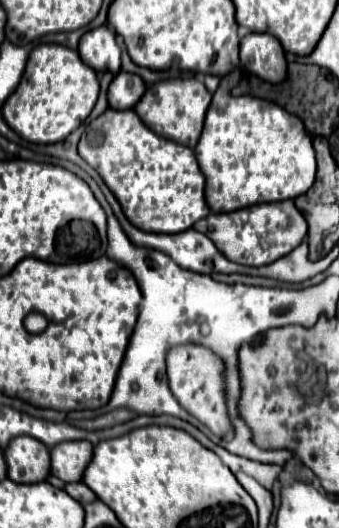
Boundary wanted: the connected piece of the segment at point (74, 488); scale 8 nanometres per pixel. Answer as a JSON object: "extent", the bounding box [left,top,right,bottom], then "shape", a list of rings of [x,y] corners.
{"extent":[66,482,98,504],"shape":[[[72,482],[72,484],[66,484],[66,492],[78,500],[80,504],[90,504],[94,500],[98,500],[98,496],[84,484],[84,482]]]}

